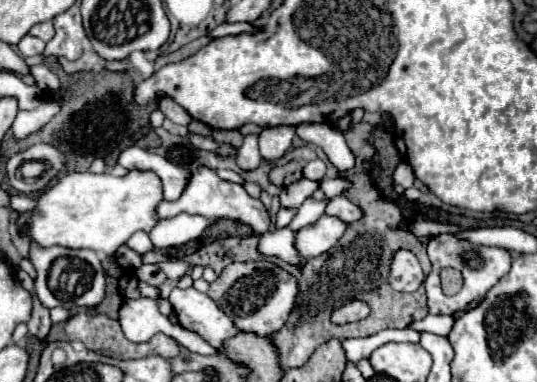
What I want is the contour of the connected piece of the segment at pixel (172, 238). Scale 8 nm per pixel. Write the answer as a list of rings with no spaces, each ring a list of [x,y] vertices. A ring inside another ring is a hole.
[[[180,213],[172,219],[160,221],[150,231],[150,239],[152,239],[154,247],[158,247],[158,249],[176,247],[176,245],[184,245],[188,241],[198,239],[206,231],[208,225],[212,225],[212,221],[208,221],[206,217],[192,217],[192,215]]]

